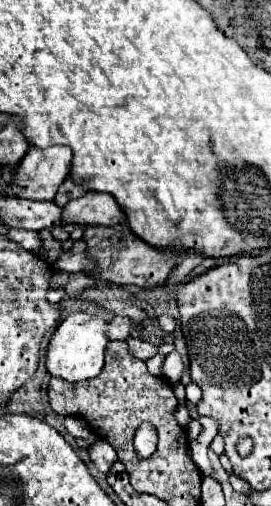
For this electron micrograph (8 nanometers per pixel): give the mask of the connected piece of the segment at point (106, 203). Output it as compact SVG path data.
M87 191L83 197L69 201L63 207L61 223L73 223L73 225L117 225L125 221L125 215L117 201L107 193L95 193Z

